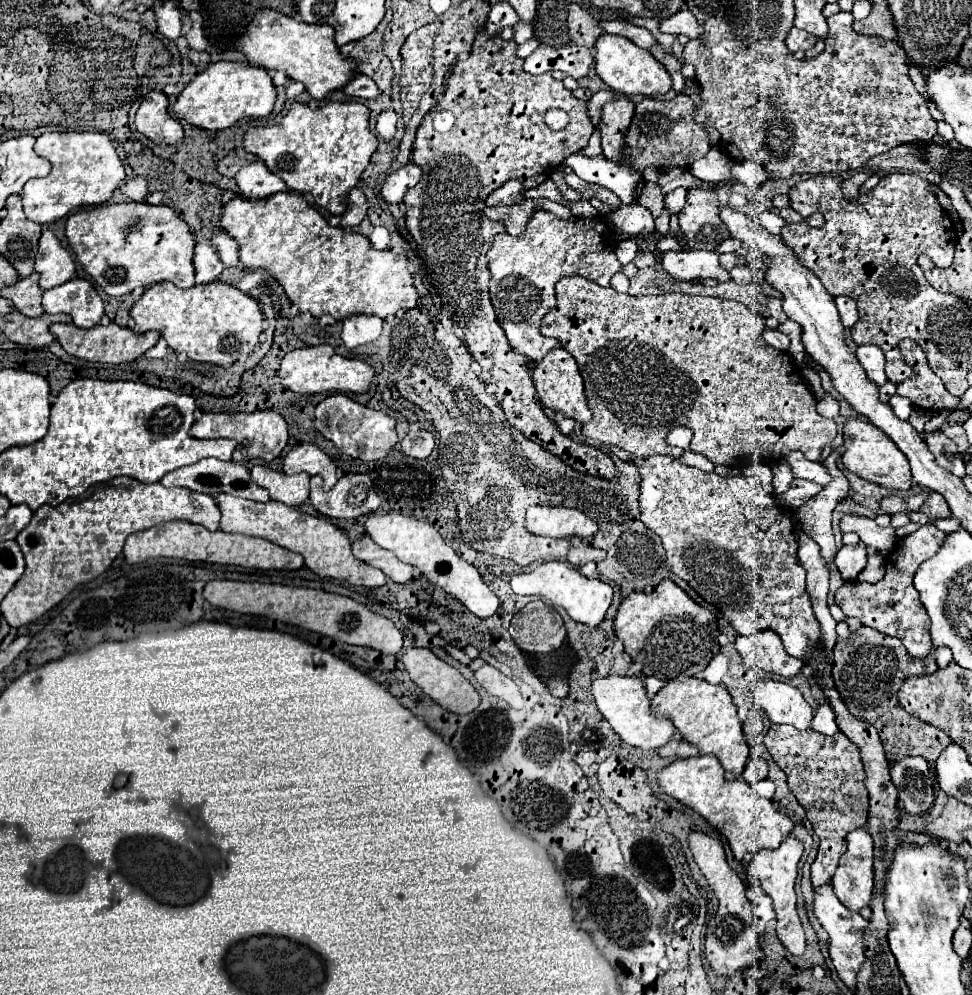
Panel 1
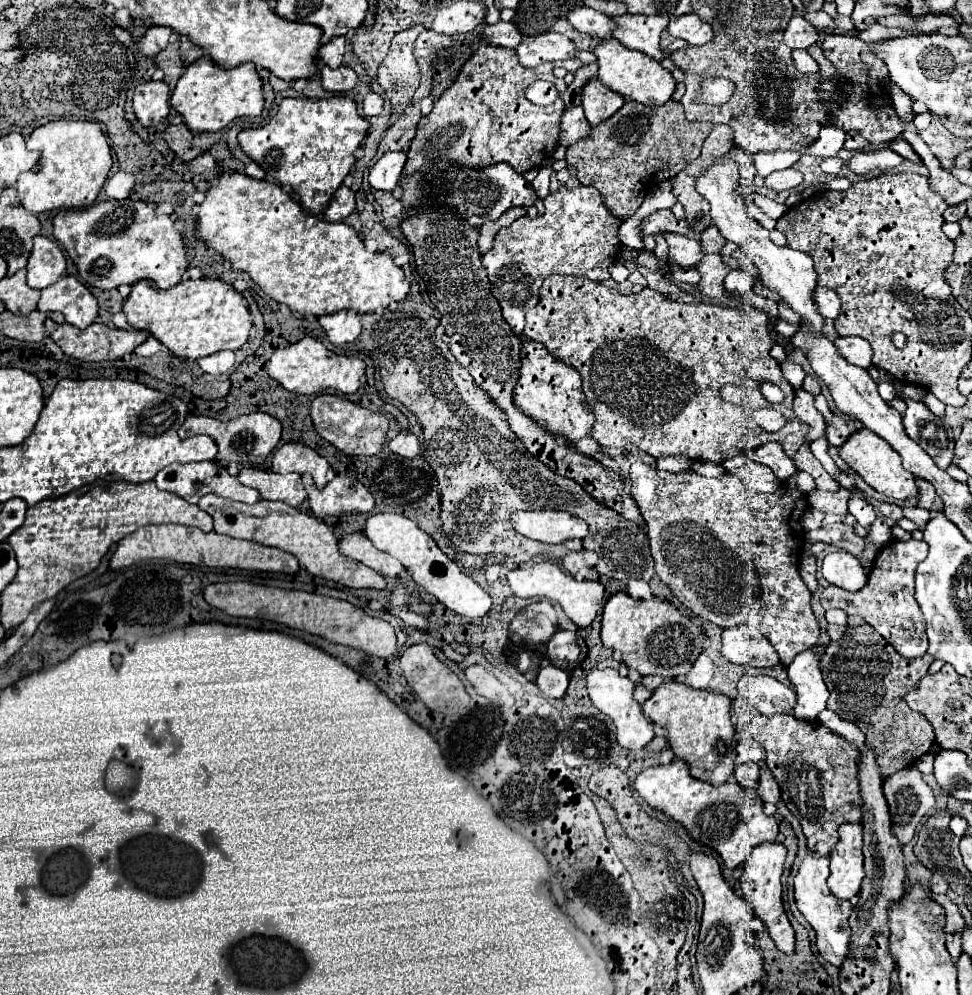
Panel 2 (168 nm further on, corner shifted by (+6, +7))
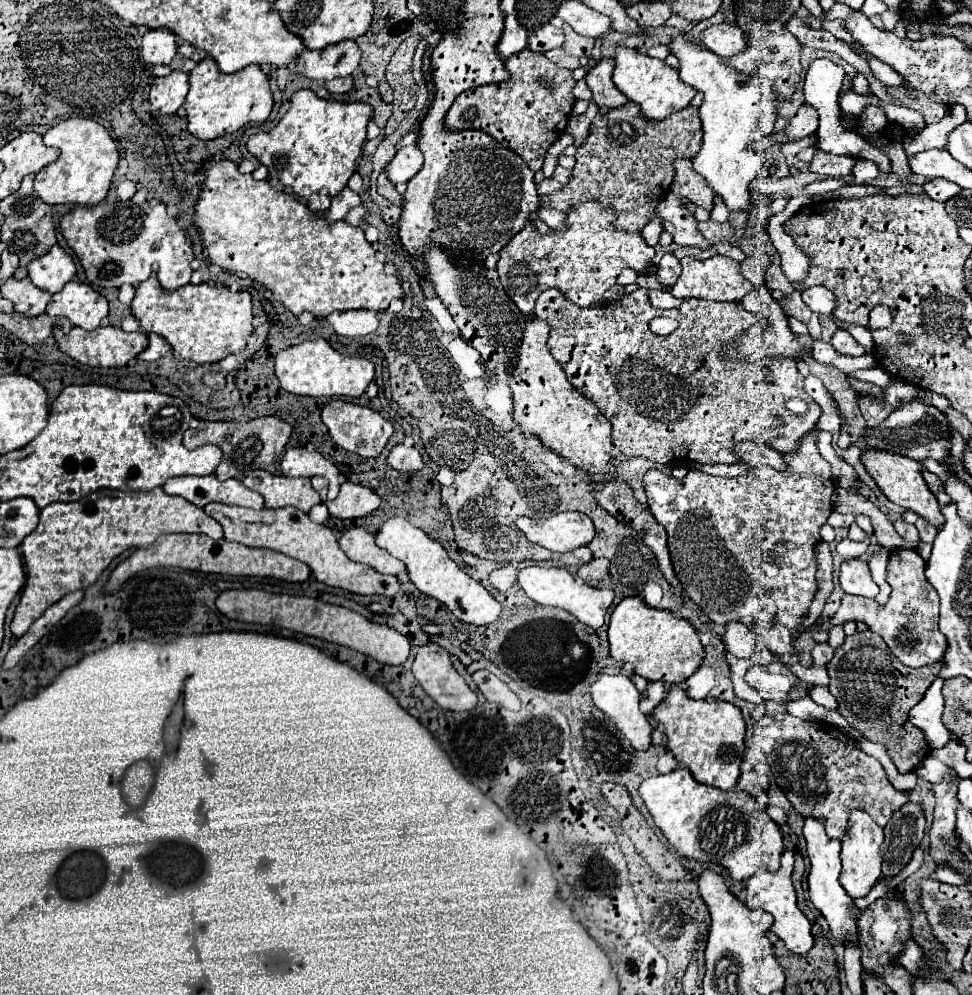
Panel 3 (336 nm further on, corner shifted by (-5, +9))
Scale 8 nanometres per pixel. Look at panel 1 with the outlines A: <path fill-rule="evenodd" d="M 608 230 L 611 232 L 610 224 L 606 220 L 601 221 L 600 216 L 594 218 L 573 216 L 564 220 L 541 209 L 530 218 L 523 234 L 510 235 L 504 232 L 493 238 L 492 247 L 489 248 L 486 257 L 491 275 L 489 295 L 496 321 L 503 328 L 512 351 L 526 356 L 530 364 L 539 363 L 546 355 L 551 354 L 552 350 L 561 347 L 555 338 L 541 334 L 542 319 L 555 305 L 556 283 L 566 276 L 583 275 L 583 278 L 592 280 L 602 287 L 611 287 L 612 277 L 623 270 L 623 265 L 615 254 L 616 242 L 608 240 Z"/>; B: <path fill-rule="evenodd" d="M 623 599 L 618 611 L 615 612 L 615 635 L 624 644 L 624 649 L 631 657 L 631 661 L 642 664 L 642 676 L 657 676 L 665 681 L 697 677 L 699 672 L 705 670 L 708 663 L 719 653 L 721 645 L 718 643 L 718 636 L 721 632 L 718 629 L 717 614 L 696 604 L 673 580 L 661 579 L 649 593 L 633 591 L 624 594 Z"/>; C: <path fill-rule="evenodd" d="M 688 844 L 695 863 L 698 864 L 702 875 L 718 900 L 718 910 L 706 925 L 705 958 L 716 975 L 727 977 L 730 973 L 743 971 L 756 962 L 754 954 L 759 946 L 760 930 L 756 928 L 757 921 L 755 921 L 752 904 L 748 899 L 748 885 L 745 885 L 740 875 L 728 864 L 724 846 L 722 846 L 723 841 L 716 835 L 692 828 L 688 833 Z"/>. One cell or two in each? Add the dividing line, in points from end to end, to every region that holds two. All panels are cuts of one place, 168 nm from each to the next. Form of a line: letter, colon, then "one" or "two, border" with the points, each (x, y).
A: one
B: one
C: one

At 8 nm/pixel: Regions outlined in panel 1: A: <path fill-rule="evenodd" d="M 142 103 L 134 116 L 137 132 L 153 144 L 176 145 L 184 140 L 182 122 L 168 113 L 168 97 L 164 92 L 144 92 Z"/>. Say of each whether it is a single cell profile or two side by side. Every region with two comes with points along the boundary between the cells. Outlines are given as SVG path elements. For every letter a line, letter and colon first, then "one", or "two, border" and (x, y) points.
A: one

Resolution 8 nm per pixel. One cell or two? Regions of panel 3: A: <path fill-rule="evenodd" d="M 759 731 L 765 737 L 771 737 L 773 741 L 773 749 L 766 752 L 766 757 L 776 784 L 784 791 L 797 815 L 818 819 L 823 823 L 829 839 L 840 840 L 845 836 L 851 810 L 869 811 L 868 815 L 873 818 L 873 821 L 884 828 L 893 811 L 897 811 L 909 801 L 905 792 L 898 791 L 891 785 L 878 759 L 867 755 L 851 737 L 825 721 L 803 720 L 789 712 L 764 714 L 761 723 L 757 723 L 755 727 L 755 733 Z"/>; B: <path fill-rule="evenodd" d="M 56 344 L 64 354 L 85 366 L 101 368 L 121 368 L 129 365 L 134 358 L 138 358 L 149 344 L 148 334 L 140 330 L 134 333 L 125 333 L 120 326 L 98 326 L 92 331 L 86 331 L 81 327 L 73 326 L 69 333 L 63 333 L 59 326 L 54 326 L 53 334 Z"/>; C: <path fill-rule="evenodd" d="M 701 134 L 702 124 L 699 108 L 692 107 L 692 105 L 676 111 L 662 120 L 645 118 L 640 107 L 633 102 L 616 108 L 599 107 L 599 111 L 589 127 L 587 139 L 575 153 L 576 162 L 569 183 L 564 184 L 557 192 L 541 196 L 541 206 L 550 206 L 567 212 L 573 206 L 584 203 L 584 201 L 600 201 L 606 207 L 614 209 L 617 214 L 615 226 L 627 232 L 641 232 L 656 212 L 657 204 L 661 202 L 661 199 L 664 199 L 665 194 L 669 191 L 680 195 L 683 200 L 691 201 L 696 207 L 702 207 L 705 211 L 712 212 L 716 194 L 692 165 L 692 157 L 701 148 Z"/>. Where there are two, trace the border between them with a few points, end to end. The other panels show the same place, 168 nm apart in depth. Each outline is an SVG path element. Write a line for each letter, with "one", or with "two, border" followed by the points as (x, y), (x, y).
A: one
B: one
C: two, border (691, 160), (687, 157), (679, 157), (672, 163), (674, 176), (669, 190)

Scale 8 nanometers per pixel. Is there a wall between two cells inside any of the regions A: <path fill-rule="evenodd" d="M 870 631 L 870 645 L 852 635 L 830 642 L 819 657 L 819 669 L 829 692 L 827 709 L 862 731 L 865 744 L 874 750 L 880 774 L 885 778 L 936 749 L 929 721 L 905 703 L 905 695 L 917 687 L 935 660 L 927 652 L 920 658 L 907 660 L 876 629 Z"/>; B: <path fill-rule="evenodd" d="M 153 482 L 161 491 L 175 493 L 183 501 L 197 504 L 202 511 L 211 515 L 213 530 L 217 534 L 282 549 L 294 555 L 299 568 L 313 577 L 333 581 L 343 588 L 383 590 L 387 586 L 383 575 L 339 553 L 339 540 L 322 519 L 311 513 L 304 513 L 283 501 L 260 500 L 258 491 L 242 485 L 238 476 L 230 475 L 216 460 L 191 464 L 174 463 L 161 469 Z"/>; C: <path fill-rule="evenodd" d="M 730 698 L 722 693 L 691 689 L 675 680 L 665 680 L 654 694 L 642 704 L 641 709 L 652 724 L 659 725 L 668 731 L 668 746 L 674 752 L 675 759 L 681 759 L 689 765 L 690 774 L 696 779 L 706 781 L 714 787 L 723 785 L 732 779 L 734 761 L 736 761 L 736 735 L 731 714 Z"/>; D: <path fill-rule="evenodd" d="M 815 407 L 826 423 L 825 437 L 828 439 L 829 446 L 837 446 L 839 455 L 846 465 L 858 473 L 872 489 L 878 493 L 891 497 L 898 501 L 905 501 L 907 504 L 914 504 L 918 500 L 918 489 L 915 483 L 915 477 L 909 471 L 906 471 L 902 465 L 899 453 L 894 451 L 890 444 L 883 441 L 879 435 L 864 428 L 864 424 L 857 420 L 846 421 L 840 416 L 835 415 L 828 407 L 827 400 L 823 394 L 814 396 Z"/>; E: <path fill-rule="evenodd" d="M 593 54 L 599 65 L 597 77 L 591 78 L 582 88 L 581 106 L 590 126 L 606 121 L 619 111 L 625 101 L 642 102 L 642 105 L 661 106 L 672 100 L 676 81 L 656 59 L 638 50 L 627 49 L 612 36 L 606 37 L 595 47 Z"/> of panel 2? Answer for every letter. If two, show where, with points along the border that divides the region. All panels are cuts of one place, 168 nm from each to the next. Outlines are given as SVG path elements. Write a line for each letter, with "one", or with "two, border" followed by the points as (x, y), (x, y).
A: one
B: two, border (259, 500), (246, 503), (209, 493), (202, 496), (197, 501), (197, 504)
C: one
D: two, border (864, 428), (853, 433), (838, 447)
E: two, border (597, 77), (607, 88), (610, 88), (624, 101)

